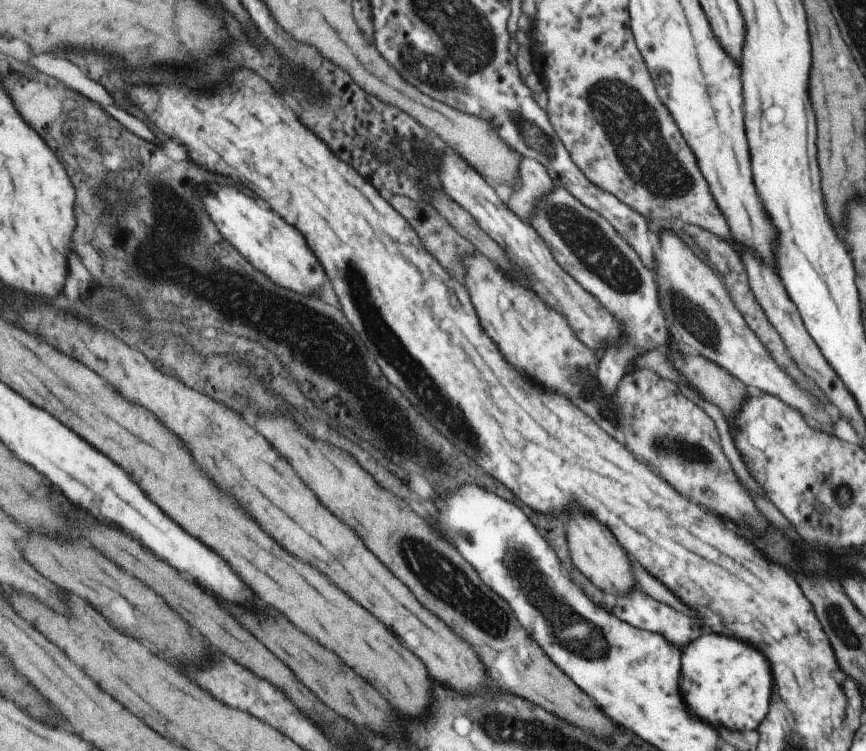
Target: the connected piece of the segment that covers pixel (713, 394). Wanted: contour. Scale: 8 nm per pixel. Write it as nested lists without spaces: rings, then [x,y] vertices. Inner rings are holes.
[[[669,352],[669,360],[701,398],[719,406],[729,416],[739,408],[743,396],[747,398],[744,383],[701,355]]]

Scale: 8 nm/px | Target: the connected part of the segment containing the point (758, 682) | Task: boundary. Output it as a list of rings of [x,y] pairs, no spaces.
[[[704,630],[700,637],[691,641],[681,651],[680,694],[688,710],[697,718],[733,732],[755,730],[767,714],[771,694],[771,674],[765,658],[751,646],[741,644],[733,638],[715,636]]]

